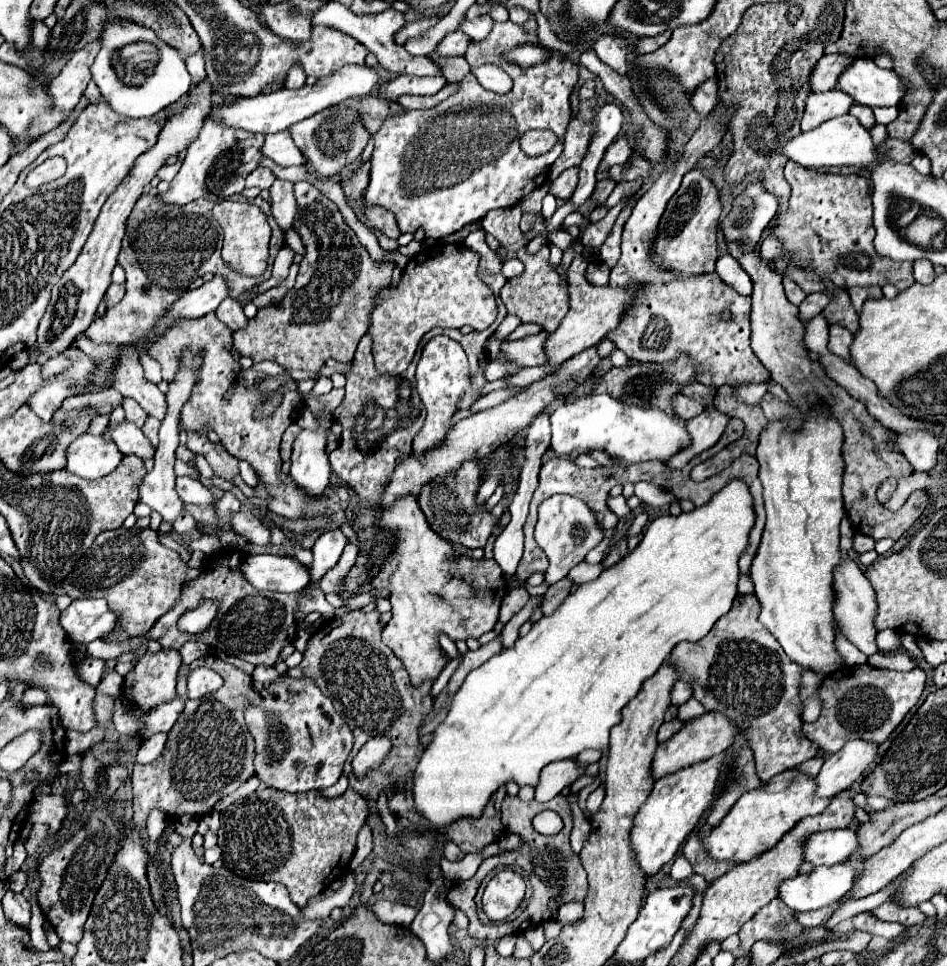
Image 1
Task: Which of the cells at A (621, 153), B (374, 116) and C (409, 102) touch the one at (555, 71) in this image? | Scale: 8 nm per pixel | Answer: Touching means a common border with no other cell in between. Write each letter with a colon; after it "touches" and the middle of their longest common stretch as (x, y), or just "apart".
A: apart
B: touches (386, 119)
C: touches (437, 104)

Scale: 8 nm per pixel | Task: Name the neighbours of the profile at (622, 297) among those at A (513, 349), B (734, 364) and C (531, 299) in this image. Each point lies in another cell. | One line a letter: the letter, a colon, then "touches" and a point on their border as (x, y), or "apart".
A: touches (546, 349)
B: touches (627, 308)
C: touches (568, 309)

